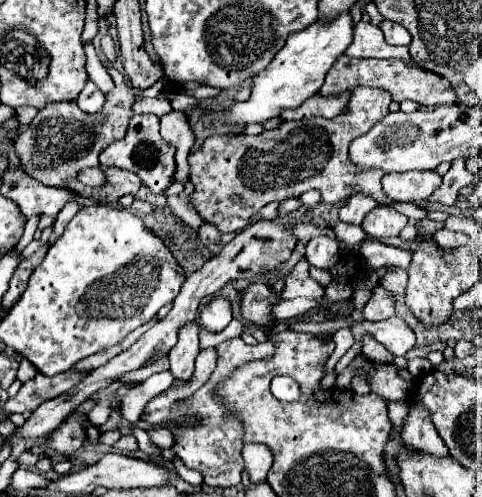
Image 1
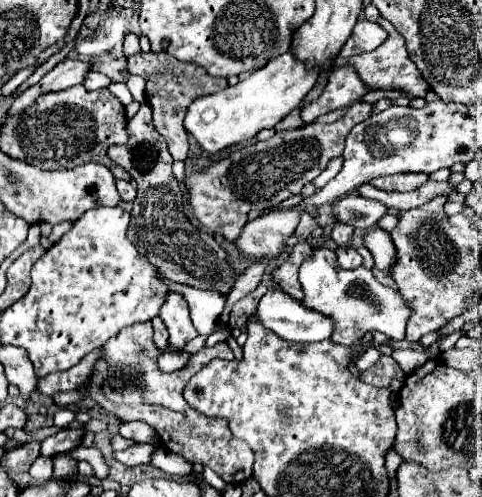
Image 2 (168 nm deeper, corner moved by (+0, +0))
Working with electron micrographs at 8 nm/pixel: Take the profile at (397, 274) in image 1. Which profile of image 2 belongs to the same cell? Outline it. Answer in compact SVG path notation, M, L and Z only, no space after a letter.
M369 229L367 235L363 237L365 247L371 251L375 265L387 273L387 269L391 267L391 261L395 261L395 247L391 245L391 237L387 231L383 229Z

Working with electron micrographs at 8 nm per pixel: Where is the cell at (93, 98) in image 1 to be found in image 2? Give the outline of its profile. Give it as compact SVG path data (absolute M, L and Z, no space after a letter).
M91 71L91 73L87 73L87 81L83 83L85 85L85 89L89 89L89 91L93 91L93 89L105 89L105 87L109 87L113 81L107 77L107 75L103 75L103 73L99 73L99 71Z

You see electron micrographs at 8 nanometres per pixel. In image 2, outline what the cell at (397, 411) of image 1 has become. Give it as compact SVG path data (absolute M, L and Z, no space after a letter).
M389 449L387 459L385 459L385 467L387 467L387 475L389 475L389 479L393 479L393 477L395 477L395 473L397 473L397 469L399 469L399 465L401 465L401 457L399 457L399 455L395 455L395 453L393 453L393 449Z

